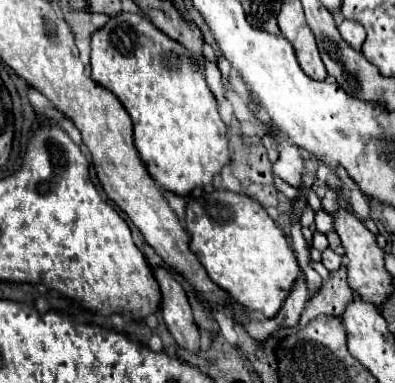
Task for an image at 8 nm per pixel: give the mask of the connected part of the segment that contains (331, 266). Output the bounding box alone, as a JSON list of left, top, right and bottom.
[322,249,342,271]

